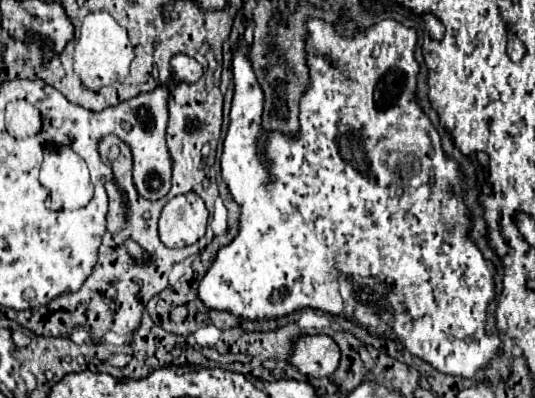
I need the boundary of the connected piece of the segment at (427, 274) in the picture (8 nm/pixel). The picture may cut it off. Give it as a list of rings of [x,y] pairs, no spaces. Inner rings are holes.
[[[246,18],[246,28],[244,34],[236,42],[236,50],[232,50],[232,74],[234,74],[234,98],[232,98],[232,108],[230,108],[230,122],[228,122],[228,132],[224,138],[224,150],[220,158],[220,168],[222,168],[222,180],[226,182],[232,198],[240,206],[240,228],[238,236],[222,246],[210,264],[206,276],[202,278],[198,286],[198,298],[204,302],[206,308],[212,310],[224,310],[234,316],[240,316],[244,320],[272,320],[272,318],[282,318],[292,312],[298,312],[302,308],[312,308],[332,315],[344,314],[344,302],[339,294],[338,271],[344,272],[346,280],[366,278],[366,276],[378,276],[380,282],[386,282],[392,286],[392,292],[400,292],[406,296],[406,310],[395,314],[394,336],[418,358],[434,366],[442,374],[450,376],[462,376],[462,378],[474,378],[478,370],[484,370],[490,366],[492,358],[502,354],[502,340],[498,334],[488,334],[486,332],[486,308],[496,296],[494,288],[494,274],[496,266],[488,262],[480,248],[474,244],[470,238],[470,222],[468,222],[468,208],[464,204],[464,192],[462,192],[462,182],[464,176],[460,172],[460,166],[456,160],[450,160],[440,144],[440,134],[432,126],[430,118],[422,112],[422,106],[418,104],[416,98],[416,76],[420,72],[420,66],[414,58],[414,50],[418,44],[418,34],[414,28],[406,28],[404,24],[396,20],[380,20],[378,24],[370,28],[356,28],[352,38],[346,38],[336,32],[334,24],[326,24],[322,18],[308,18],[306,20],[308,36],[306,36],[306,64],[310,70],[310,84],[300,96],[300,130],[298,136],[288,136],[278,130],[264,130],[262,128],[262,108],[264,108],[264,92],[260,84],[256,82],[256,74],[252,70],[252,62],[248,60],[248,48],[252,46],[252,30],[254,30],[254,20]],[[320,54],[332,54],[332,58],[340,58],[348,70],[352,70],[352,82],[344,82]]]

